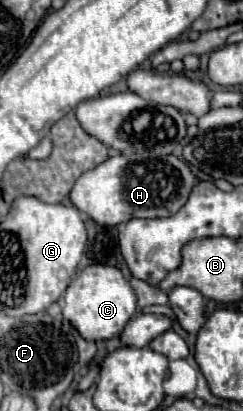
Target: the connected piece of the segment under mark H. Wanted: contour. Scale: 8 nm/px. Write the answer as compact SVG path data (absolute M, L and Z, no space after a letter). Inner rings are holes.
M138 152L132 158L118 154L82 174L70 192L70 200L98 226L118 226L132 218L174 216L186 204L198 182L188 164L174 154Z

